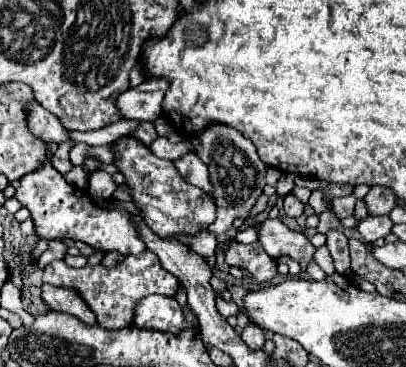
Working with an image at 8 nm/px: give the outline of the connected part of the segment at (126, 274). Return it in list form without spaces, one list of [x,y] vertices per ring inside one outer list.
[[[144,249],[138,255],[126,255],[124,261],[114,267],[84,265],[82,269],[72,269],[64,261],[52,261],[44,267],[42,279],[48,285],[74,289],[94,311],[98,325],[104,329],[122,329],[126,325],[130,327],[134,321],[134,307],[138,305],[138,299],[144,299],[154,293],[176,295],[178,291],[178,279],[162,267],[158,257],[150,249]]]

